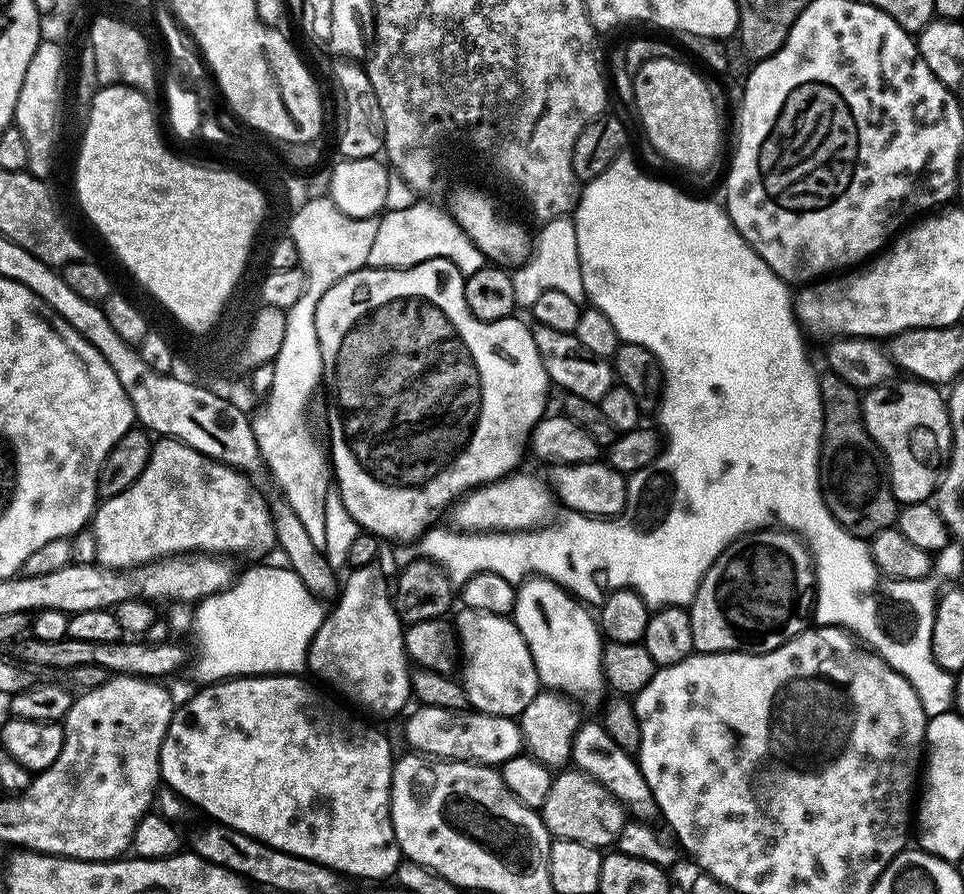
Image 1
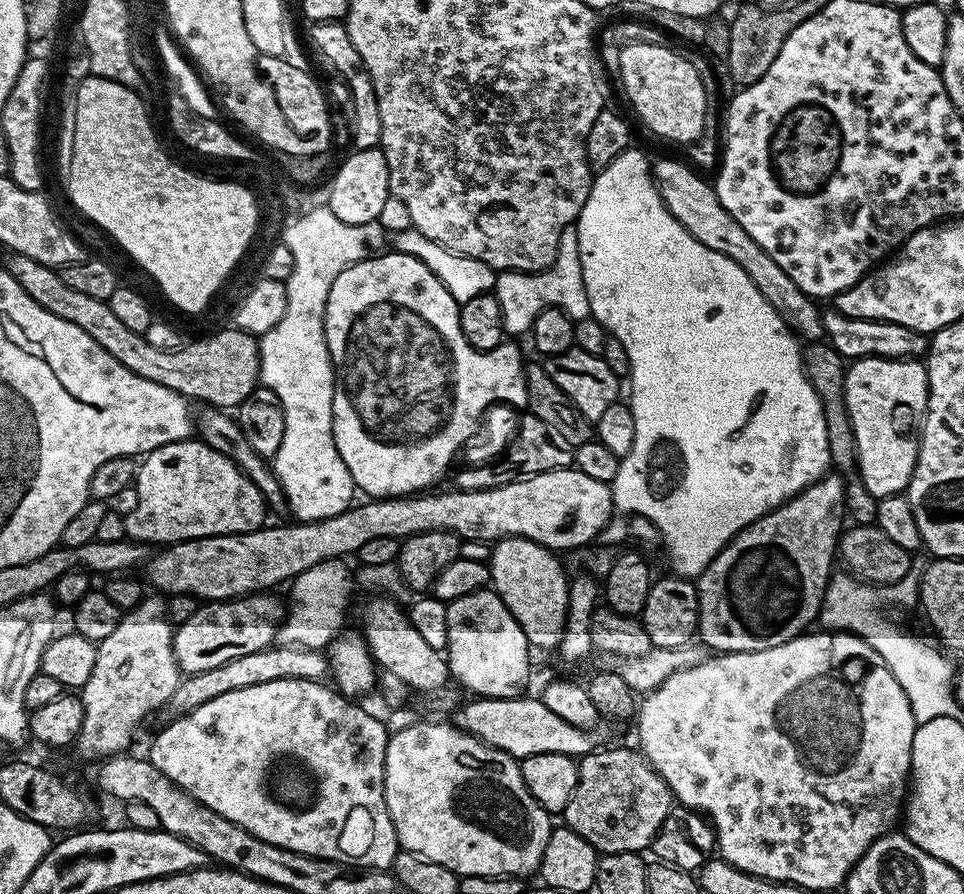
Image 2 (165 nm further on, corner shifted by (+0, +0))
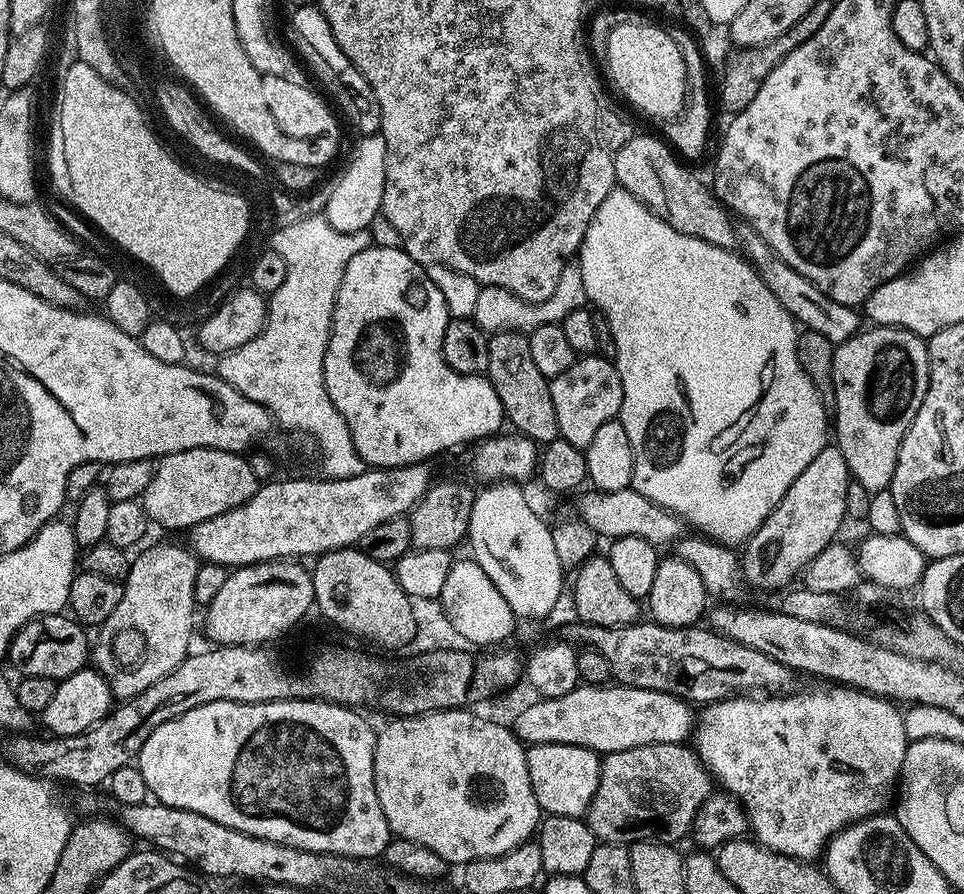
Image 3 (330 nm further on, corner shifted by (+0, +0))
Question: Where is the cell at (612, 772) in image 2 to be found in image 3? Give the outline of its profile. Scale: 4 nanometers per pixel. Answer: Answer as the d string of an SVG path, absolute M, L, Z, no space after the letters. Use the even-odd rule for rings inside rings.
M687 743L683 744L643 744L630 750L609 752L600 761L598 790L586 813L586 822L596 835L597 841L605 844L631 846L640 840L653 840L663 844L675 845L689 835L692 823L706 798L714 791L714 781L708 769Z

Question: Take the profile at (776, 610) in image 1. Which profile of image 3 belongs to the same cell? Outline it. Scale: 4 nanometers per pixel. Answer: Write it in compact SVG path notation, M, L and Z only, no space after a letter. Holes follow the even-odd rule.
M824 447L810 466L794 478L790 490L786 490L783 498L776 501L774 510L743 545L745 581L749 585L765 584L768 590L787 589L793 583L791 580L796 580L807 564L839 537L836 535L848 512L848 484L850 473L839 447Z

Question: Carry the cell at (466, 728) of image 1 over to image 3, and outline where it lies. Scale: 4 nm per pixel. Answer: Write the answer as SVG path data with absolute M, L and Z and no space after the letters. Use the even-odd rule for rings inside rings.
M584 682L562 697L540 698L536 702L522 709L514 723L516 735L528 746L577 744L597 754L607 754L620 750L620 744L629 744L631 748L643 744L683 744L694 732L693 705L658 690Z

